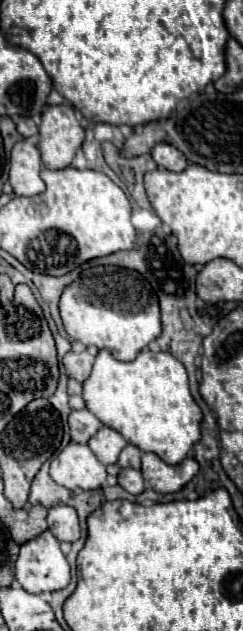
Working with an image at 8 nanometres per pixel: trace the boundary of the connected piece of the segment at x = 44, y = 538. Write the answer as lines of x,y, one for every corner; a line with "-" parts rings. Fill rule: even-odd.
44,531
20,547
16,581
32,595
40,595
44,591
52,593
70,583
70,565
60,551
58,539
50,531

